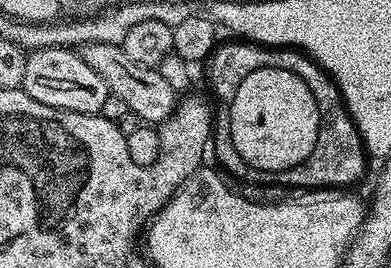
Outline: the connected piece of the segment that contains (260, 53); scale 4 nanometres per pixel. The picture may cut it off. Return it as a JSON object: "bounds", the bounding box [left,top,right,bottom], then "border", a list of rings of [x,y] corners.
{"bounds":[206,38,347,112],"border":[[[238,38],[232,39],[230,42],[232,44],[220,43],[211,53],[209,63],[206,65],[206,67],[208,66],[207,76],[211,79],[211,92],[217,99],[230,102],[233,94],[237,94],[237,86],[241,86],[241,82],[245,78],[249,78],[249,74],[253,74],[253,70],[289,68],[293,74],[297,74],[297,78],[301,78],[301,82],[305,82],[305,86],[309,86],[309,90],[317,102],[317,108],[323,108],[323,112],[343,112],[347,109],[339,108],[339,100],[343,95],[339,92],[339,87],[335,85],[333,77],[317,61],[312,60],[306,52],[298,48],[269,48],[266,44],[248,44]]]}

